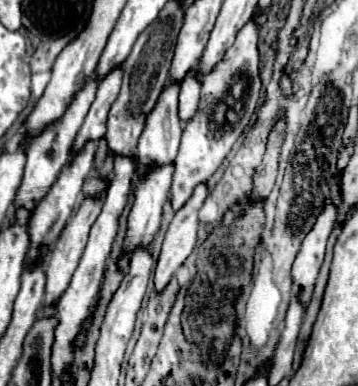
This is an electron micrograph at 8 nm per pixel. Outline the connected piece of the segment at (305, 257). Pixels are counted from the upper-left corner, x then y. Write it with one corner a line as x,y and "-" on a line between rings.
326,197
324,209
320,211
310,233
304,237
300,253
292,267
292,279
296,285
302,287
302,291
300,291
302,303
310,301
320,265
324,261
326,241
328,241
328,235
332,233
332,229
336,227
336,221
338,221
338,205
332,201
332,197

